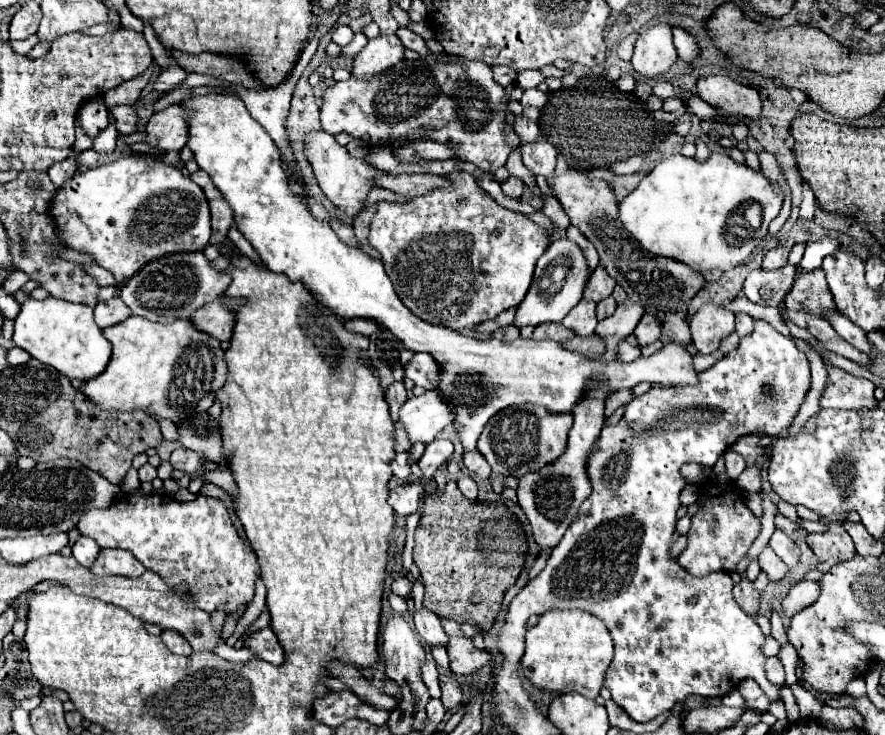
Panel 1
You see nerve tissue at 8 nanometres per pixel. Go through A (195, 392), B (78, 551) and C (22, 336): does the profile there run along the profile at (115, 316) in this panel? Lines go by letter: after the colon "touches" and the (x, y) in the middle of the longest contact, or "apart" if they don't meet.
A: touches (118, 323)
B: apart
C: touches (95, 320)

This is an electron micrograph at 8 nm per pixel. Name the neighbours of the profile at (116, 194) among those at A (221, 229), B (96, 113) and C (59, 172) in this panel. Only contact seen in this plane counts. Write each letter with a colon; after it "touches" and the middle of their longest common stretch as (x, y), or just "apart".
A: touches (207, 203)
B: apart
C: touches (68, 179)

